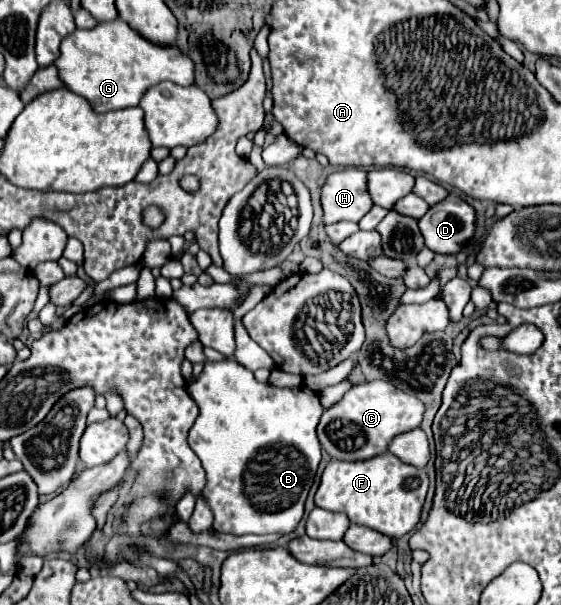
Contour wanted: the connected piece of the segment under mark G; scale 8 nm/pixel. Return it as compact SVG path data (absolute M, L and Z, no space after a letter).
M125 21L97 23L93 29L77 29L69 39L69 53L55 61L67 89L85 97L97 113L139 105L143 93L161 83L173 81L189 87L195 81L195 63L175 45L155 45L131 29Z

